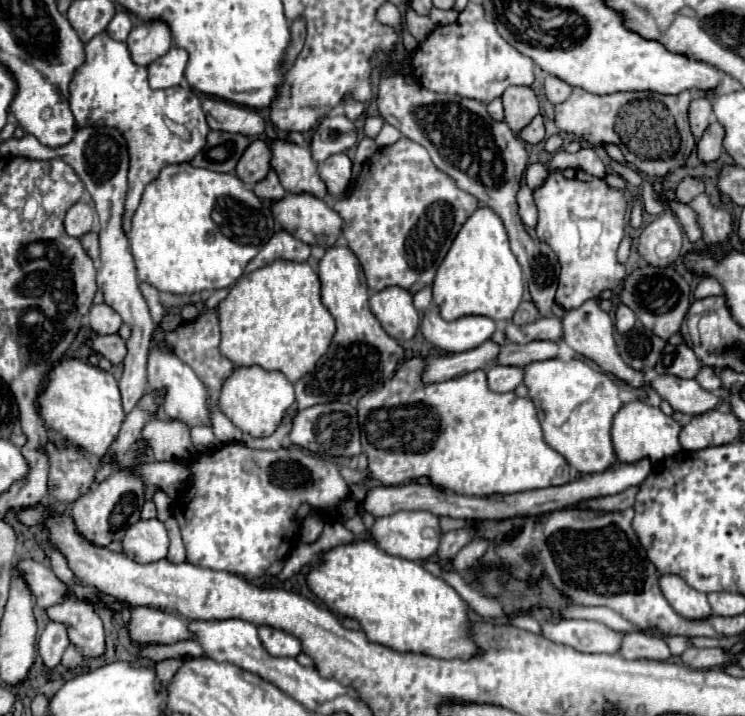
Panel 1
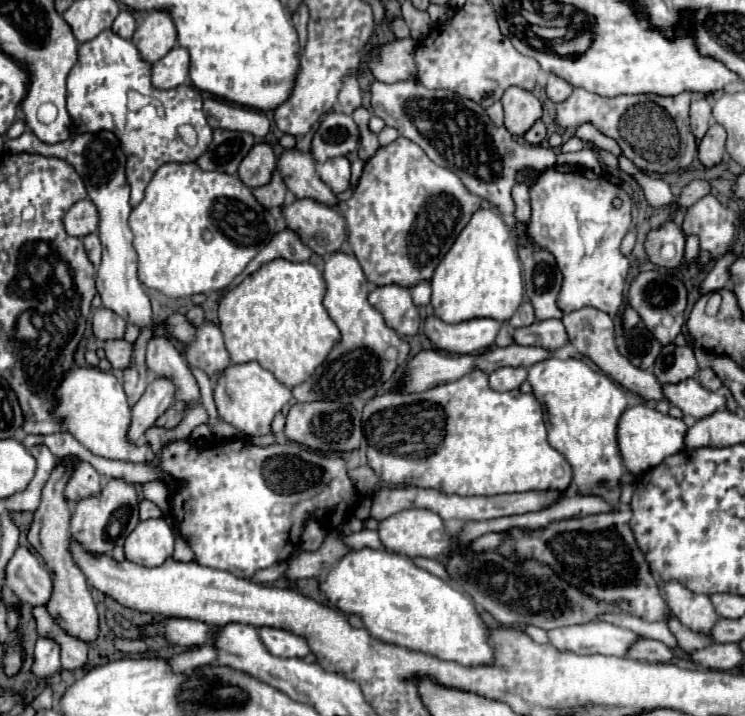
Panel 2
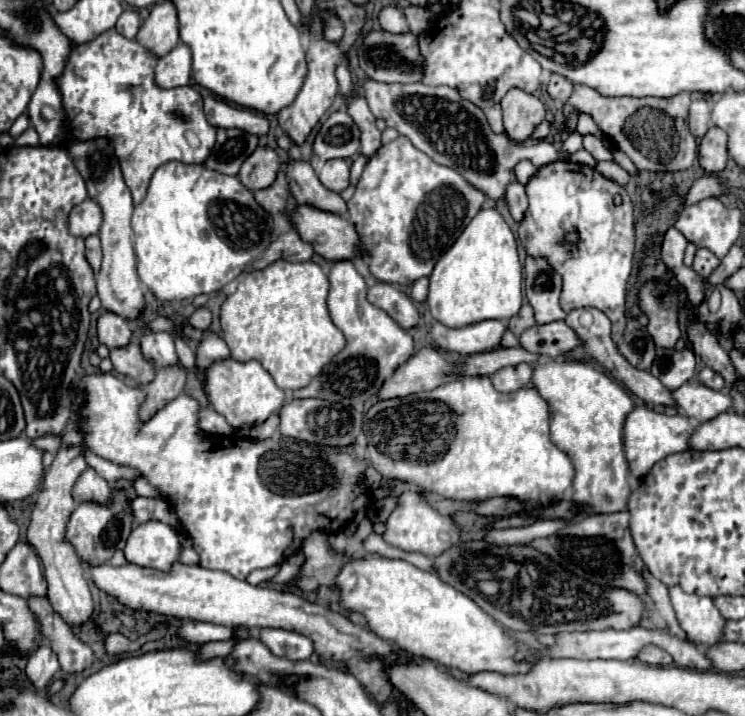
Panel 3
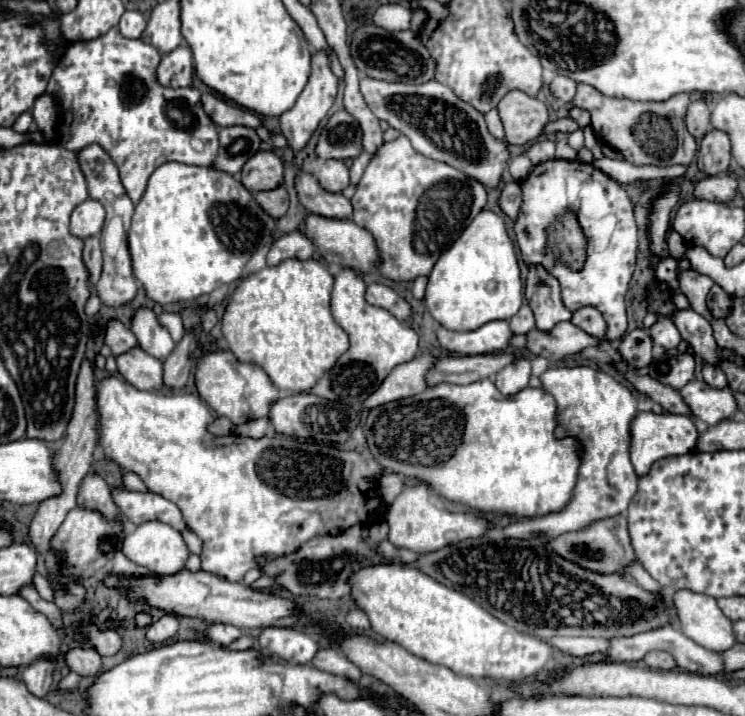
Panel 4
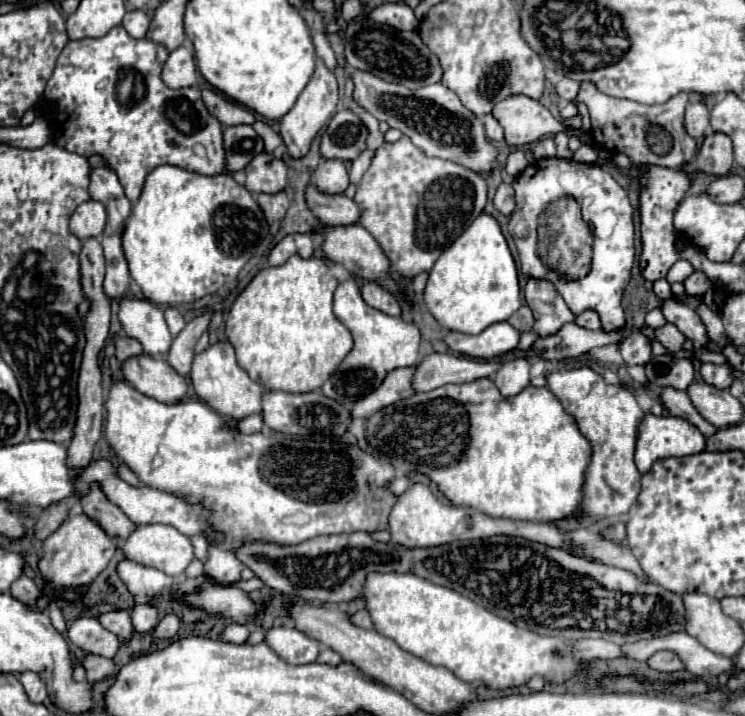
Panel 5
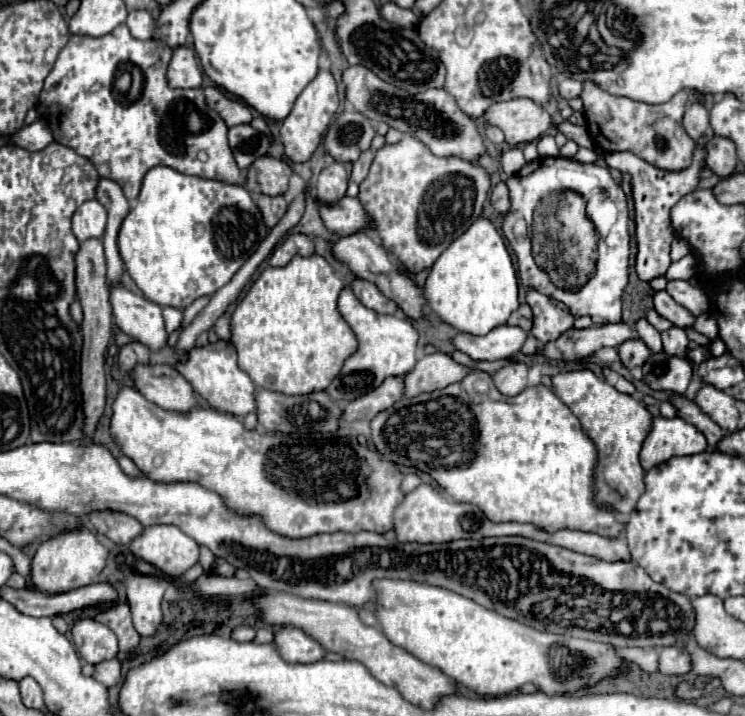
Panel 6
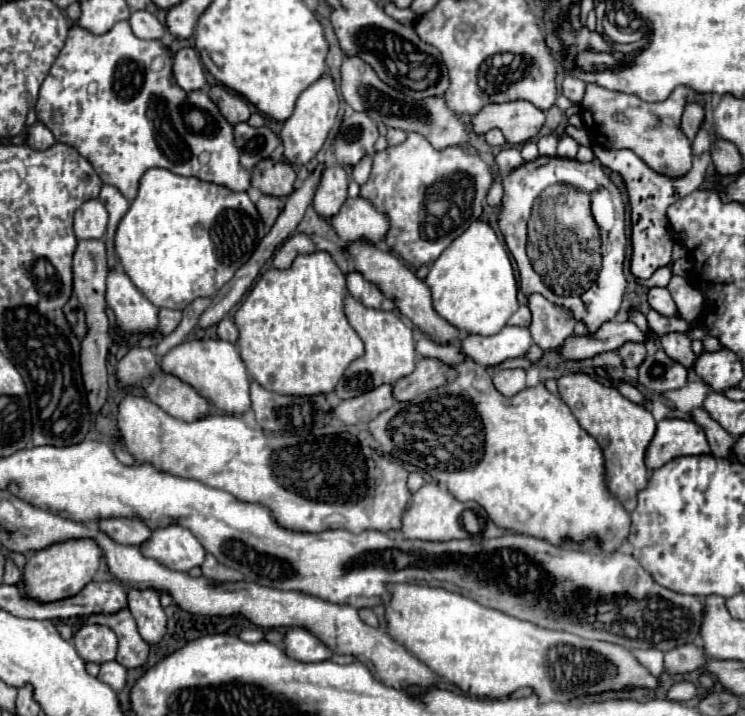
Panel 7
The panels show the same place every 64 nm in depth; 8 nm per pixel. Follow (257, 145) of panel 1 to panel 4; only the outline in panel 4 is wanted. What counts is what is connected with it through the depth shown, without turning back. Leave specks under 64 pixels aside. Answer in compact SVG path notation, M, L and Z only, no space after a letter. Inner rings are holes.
M258 150L242 168L242 184L252 192L272 190L282 184L284 168L272 150Z

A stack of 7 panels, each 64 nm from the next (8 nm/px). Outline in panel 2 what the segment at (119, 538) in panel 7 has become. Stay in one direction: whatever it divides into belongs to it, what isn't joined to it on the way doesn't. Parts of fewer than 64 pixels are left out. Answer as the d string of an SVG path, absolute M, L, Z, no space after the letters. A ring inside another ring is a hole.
M78 460L78 466L74 466L74 474L70 474L70 482L66 484L66 500L78 502L86 496L98 494L102 490L102 476L88 464Z

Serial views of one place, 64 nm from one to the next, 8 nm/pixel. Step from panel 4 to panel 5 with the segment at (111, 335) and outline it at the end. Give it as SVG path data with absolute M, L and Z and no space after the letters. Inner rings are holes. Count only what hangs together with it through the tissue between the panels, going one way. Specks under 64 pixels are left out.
M116 336L114 338L114 346L116 346L116 358L118 360L126 360L130 356L142 354L142 346L138 340L130 338L130 336Z

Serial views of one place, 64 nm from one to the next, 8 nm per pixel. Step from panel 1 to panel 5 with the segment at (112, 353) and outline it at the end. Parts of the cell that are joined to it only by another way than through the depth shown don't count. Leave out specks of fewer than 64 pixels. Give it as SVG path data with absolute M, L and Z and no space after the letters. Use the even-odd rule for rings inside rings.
M140 354L122 362L124 378L142 394L160 402L178 402L186 398L186 380L176 374L168 362Z

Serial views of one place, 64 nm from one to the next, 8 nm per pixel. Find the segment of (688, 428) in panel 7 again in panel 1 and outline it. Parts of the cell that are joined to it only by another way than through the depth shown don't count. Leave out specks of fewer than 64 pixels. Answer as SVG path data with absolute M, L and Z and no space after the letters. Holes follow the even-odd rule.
M642 400L626 402L614 416L612 430L610 430L616 458L620 462L638 462L642 458L650 458L652 462L662 462L682 450L678 442L680 428L682 426L672 416L666 416L660 408L648 406Z

